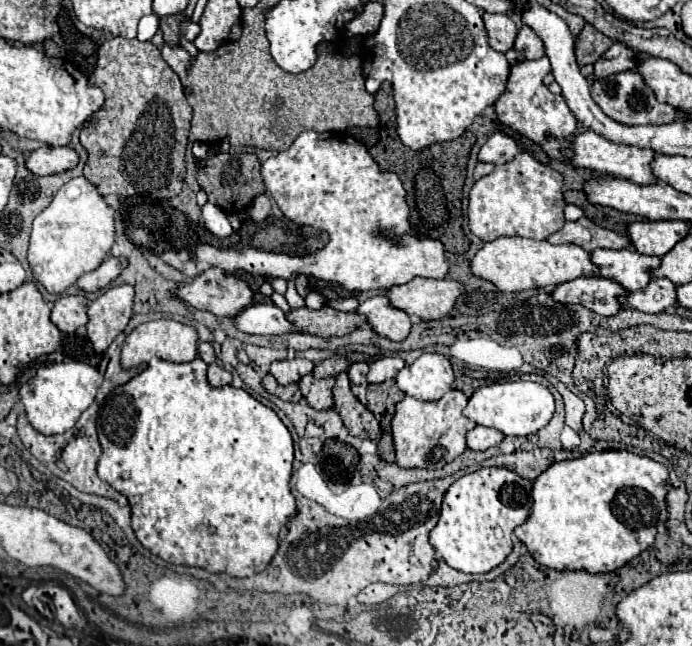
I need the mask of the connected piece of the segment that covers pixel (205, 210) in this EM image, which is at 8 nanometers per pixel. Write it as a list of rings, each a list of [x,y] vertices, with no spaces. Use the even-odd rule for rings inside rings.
[[[206,203],[202,207],[202,219],[204,219],[206,229],[210,229],[210,233],[214,233],[216,237],[228,237],[228,235],[234,233],[234,229],[232,229],[228,217],[224,215],[224,211],[220,211],[212,203]]]

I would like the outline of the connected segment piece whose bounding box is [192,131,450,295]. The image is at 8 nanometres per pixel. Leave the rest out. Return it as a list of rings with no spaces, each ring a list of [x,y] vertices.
[[[304,131],[290,149],[262,163],[262,177],[284,217],[298,225],[312,225],[326,231],[330,235],[328,245],[304,257],[268,253],[254,247],[246,247],[244,253],[238,253],[232,247],[214,249],[210,245],[198,245],[192,259],[198,263],[200,271],[220,267],[228,273],[242,269],[252,275],[264,275],[274,291],[282,295],[286,291],[286,281],[302,273],[340,283],[344,289],[356,293],[390,289],[416,277],[444,279],[450,273],[450,263],[440,241],[410,235],[410,209],[398,175],[382,171],[368,149],[348,133]]]

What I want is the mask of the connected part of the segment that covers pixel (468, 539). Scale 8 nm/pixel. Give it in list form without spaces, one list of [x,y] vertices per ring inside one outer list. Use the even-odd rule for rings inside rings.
[[[482,467],[474,473],[462,475],[448,487],[444,495],[440,519],[436,527],[430,531],[432,547],[452,569],[458,569],[462,573],[488,573],[490,569],[498,567],[512,551],[512,531],[518,525],[522,525],[530,513],[532,505],[530,491],[532,491],[532,481],[522,479],[514,471],[502,467]]]

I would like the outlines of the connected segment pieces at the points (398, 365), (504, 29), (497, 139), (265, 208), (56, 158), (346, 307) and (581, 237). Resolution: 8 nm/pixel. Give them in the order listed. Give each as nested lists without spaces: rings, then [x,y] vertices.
[[[394,355],[394,357],[380,357],[370,365],[368,381],[370,383],[382,383],[386,379],[394,379],[396,373],[404,367],[404,359]]]
[[[484,13],[482,19],[484,19],[484,27],[488,31],[488,43],[492,49],[502,51],[502,53],[514,49],[518,27],[508,15]]]
[[[494,133],[486,143],[484,147],[480,149],[478,153],[478,159],[480,161],[488,161],[488,163],[494,163],[494,165],[500,165],[500,163],[506,163],[510,161],[514,155],[518,153],[518,145],[512,137],[504,135],[504,133]]]
[[[266,193],[258,195],[258,197],[252,201],[248,213],[252,215],[254,221],[258,221],[258,223],[264,221],[264,219],[270,215],[270,199],[268,199],[268,195],[266,195]]]
[[[40,147],[30,153],[26,167],[34,175],[54,175],[74,169],[80,161],[80,155],[72,147]]]
[[[348,297],[348,299],[328,299],[328,303],[326,305],[330,305],[330,307],[336,307],[338,311],[354,311],[354,309],[358,309],[358,305],[360,305],[360,301],[356,299],[356,297]]]
[[[582,217],[578,221],[566,221],[558,233],[552,233],[548,237],[548,241],[554,245],[574,243],[586,251],[594,251],[600,247],[604,247],[604,249],[630,249],[632,247],[630,237],[604,229],[588,217]]]

